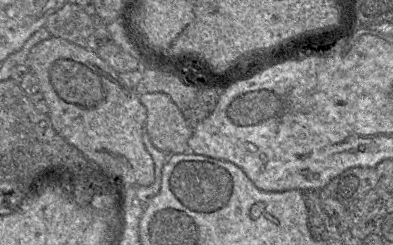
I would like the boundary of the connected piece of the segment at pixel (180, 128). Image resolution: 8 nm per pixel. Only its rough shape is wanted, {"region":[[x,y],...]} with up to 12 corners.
{"region":[[139,95],[146,130],[168,156],[191,152],[193,126],[171,98]]}

